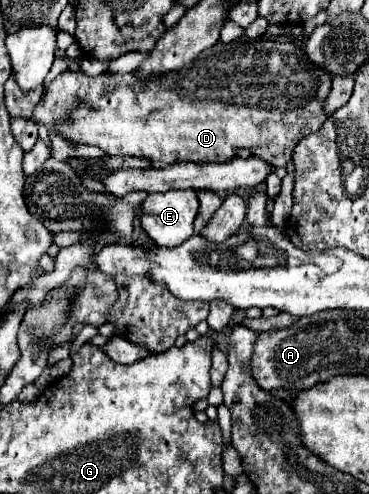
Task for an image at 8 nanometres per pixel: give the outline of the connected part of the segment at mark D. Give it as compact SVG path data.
M240 38L230 44L216 42L182 70L154 78L140 78L138 72L106 72L92 78L80 68L64 70L46 88L32 120L68 142L98 146L106 156L148 158L154 168L166 168L176 162L228 162L240 148L248 148L252 156L272 166L286 166L292 160L294 146L324 124L322 102L330 88L332 82L326 78L326 72L318 70L296 44Z

